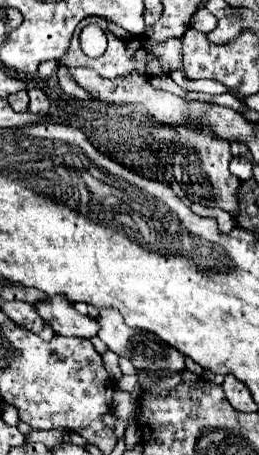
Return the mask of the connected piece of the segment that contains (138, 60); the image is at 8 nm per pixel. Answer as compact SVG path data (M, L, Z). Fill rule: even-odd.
M84 23L78 25L72 41L70 41L70 49L68 53L60 59L62 67L90 67L94 71L98 71L98 75L106 77L106 79L116 79L122 75L122 71L138 71L144 73L146 77L162 77L162 75L170 75L174 69L182 67L182 37L170 37L162 43L154 43L148 37L128 37L128 39L120 39L114 33L110 33L106 27L106 35L108 35L108 49L102 57L98 59L90 59L82 53L80 49L80 41L78 41L78 33L84 27ZM114 41L114 43L112 43Z

